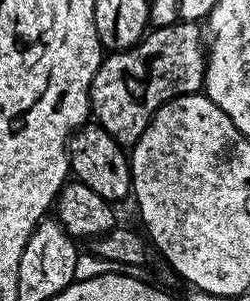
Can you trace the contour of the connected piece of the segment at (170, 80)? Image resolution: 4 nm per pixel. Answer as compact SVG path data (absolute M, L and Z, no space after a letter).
M176 23L166 27L153 27L131 49L114 51L102 58L99 69L91 81L89 106L96 122L122 147L129 149L143 137L147 125L153 122L153 115L163 104L169 103L178 95L196 95L205 86L205 65L207 43L203 31L197 23Z

